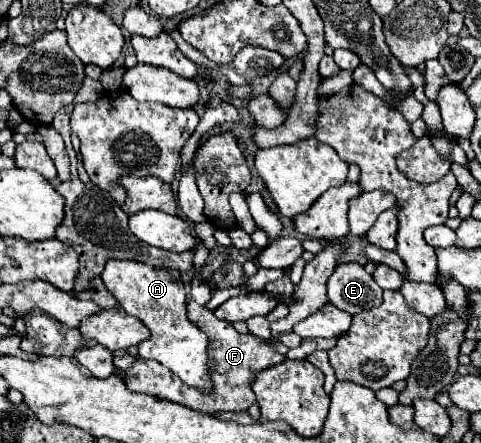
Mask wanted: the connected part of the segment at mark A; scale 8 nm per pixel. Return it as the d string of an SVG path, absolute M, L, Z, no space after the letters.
M110 259L100 277L120 307L150 329L150 341L138 345L138 355L166 365L186 385L210 395L214 383L208 375L208 335L186 315L186 291L180 273L176 269L154 269L138 261Z

